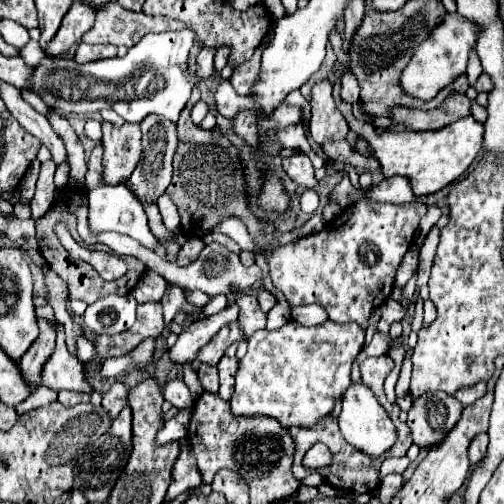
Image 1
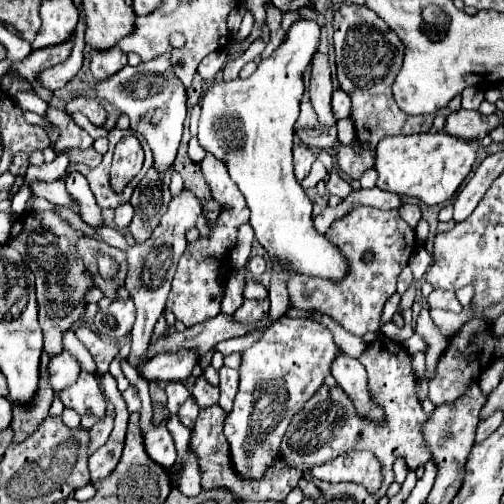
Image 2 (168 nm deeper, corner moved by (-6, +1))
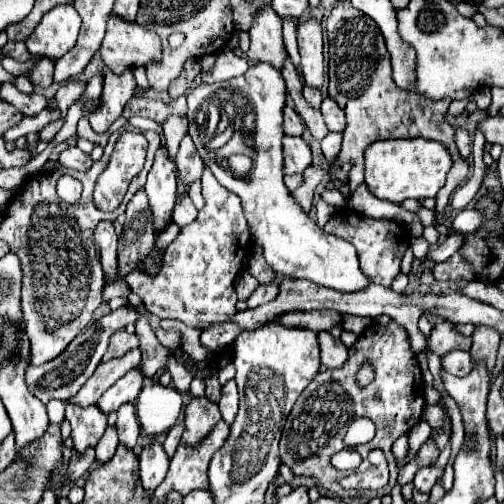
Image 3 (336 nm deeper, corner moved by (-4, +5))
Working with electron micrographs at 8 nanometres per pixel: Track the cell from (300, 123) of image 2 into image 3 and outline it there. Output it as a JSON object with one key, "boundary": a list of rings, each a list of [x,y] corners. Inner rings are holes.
{"boundary":[[[304,86],[304,98],[312,108],[318,108],[320,102],[322,102],[322,92],[318,88],[314,90],[312,86]]]}

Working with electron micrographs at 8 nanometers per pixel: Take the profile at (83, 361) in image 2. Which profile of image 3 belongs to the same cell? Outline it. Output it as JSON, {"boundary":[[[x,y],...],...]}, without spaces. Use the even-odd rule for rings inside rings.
{"boundary":[[[108,428],[104,432],[104,438],[100,440],[100,446],[96,446],[96,460],[100,464],[106,464],[114,452],[116,452],[116,446],[118,446],[118,434],[116,434],[116,428]]]}

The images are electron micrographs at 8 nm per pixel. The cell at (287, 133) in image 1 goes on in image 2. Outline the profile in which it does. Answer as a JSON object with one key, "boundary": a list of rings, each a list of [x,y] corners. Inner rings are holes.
{"boundary":[[[315,161],[310,174],[301,182],[301,185],[304,189],[315,187],[320,180],[324,180],[327,176],[328,172],[322,163]]]}

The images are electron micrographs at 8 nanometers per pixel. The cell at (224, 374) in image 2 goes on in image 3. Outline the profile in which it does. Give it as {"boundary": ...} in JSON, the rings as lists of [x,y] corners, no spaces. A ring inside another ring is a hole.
{"boundary":[[[230,380],[226,382],[226,386],[222,388],[222,398],[220,398],[220,412],[224,422],[230,426],[238,414],[238,390],[236,390],[236,382]]]}

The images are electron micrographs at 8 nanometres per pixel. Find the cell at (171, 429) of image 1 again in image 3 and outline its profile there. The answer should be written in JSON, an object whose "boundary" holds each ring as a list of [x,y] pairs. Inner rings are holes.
{"boundary":[[[152,442],[150,446],[146,446],[140,454],[140,482],[146,494],[154,494],[154,490],[158,488],[158,484],[164,480],[166,472],[168,472],[168,456],[162,448],[160,442]]]}

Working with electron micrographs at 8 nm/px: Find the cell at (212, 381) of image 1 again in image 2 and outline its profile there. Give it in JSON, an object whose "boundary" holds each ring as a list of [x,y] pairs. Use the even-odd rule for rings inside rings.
{"boundary":[[[200,376],[200,378],[196,378],[196,384],[192,388],[192,396],[198,402],[198,406],[212,406],[218,402],[220,388],[208,384],[208,380],[204,376]]]}

